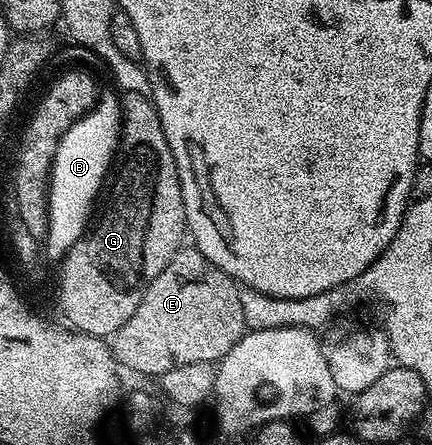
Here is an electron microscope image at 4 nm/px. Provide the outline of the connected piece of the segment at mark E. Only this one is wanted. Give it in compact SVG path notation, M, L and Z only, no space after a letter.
M192 246L182 247L181 251L159 270L159 278L155 278L147 286L139 306L135 306L135 314L119 326L119 330L111 337L113 358L122 369L130 368L133 372L142 372L145 376L158 378L165 371L188 363L220 362L245 335L245 319L243 318L242 289L236 280L223 274L203 254Z

